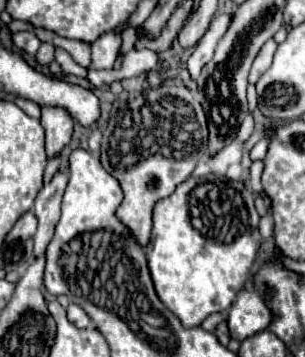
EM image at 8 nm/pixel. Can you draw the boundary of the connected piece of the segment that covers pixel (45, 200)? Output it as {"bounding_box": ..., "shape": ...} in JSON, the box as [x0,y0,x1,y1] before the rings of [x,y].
{"bounding_box":[33,171,69,255],"shape":[[[57,171],[51,183],[47,183],[33,205],[33,211],[39,219],[39,227],[35,233],[35,255],[43,255],[47,243],[53,237],[53,229],[59,221],[59,209],[61,209],[61,199],[65,193],[65,187],[69,183],[69,175],[63,171]]]}

